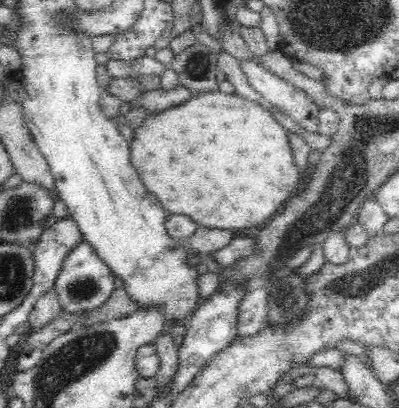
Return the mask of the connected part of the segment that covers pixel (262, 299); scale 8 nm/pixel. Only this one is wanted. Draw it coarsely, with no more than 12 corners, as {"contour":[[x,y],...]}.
{"contour":[[267,287],[251,289],[238,306],[236,332],[262,331],[269,313]]}

